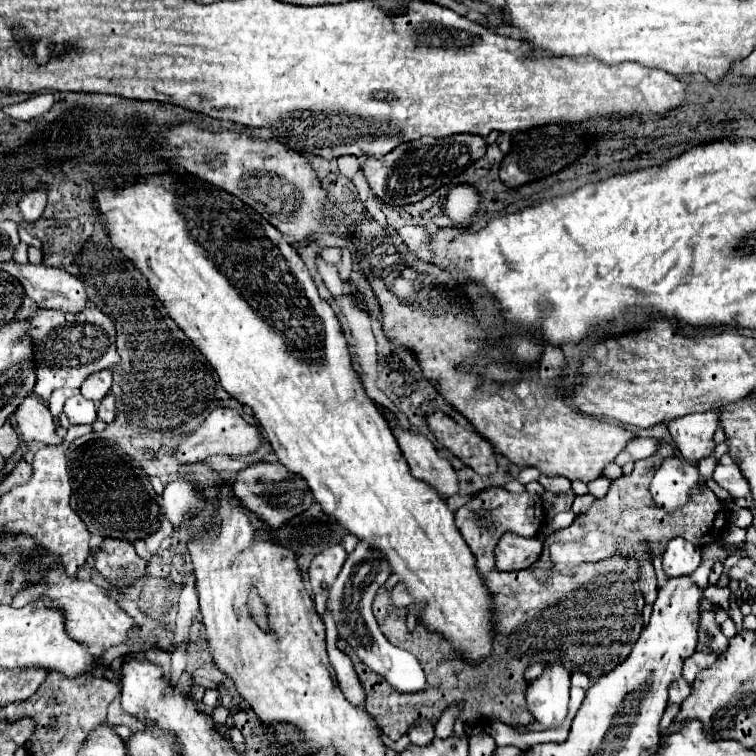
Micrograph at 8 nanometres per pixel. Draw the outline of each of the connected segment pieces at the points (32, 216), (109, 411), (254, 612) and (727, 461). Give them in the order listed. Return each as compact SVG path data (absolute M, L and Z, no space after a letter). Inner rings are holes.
M36 191L36 193L28 193L26 197L22 197L22 201L18 203L20 207L20 213L24 217L26 223L34 223L36 219L42 217L44 213L44 207L46 207L46 197L44 193Z
M108 393L98 407L98 419L102 419L104 423L112 423L114 417L116 417L116 399L112 393Z
M252 587L250 589L250 597L248 597L248 611L250 611L250 617L256 621L256 625L260 629L268 629L268 611L264 607L266 607L264 601L256 593L256 589Z
M724 453L718 459L718 465L714 469L712 479L722 489L726 489L732 497L748 497L750 495L748 493L748 483L744 481L744 475L740 471L740 463L730 453Z

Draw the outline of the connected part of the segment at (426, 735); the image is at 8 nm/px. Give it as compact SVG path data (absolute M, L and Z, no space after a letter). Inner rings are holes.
M422 721L408 731L408 737L414 745L428 745L434 739L434 725L430 721Z

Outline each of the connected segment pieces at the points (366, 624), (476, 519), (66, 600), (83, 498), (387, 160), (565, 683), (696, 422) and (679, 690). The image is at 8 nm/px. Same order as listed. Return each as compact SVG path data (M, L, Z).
M360 541L360 545L348 555L336 581L330 585L326 607L336 621L338 637L344 637L350 643L350 647L356 651L356 655L362 659L366 667L378 673L392 689L400 693L418 693L426 687L426 677L418 659L412 653L390 645L390 641L382 635L372 615L372 599L376 591L384 585L388 575L388 563L380 557L380 553L376 555L376 549L370 549Z
M488 487L470 497L470 501L456 511L456 525L472 549L478 569L482 573L494 571L496 561L494 561L494 549L504 533L516 533L524 537L536 537L536 533L542 529L546 523L544 507L542 507L542 497L536 493L510 493L504 487Z
M52 567L42 571L42 583L48 583L50 589L44 593L42 603L48 607L62 607L66 613L66 631L72 639L78 639L88 645L88 653L94 653L94 657L102 655L112 645L118 645L126 639L126 631L134 625L132 617L128 617L118 603L108 597L108 591L100 585L94 585L92 581L82 581L76 577L64 575L64 569Z
M90 441L76 447L68 457L72 481L72 509L82 517L88 531L100 537L134 541L156 531L156 493L148 475L132 465L132 459L112 441Z
M456 133L442 139L420 137L416 141L398 145L396 149L392 149L382 157L374 157L374 155L366 157L362 171L376 197L380 197L390 205L408 205L422 201L424 197L432 195L438 187L448 185L466 167L470 167L480 157L484 157L484 153L486 153L486 141L480 135Z
M546 665L544 675L532 681L526 689L530 713L546 729L560 727L568 715L568 691L570 671L562 665Z
M716 411L690 413L668 423L668 431L684 455L684 459L696 463L714 451L714 433L718 425Z
M678 679L670 685L668 693L670 693L670 703L682 703L692 693L692 689L684 679Z

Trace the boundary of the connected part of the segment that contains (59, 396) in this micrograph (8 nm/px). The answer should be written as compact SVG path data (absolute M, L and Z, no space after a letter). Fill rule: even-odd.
M60 387L60 389L56 389L56 391L52 393L50 401L48 401L50 413L52 413L52 415L60 415L60 413L62 413L62 407L64 407L64 403L66 403L66 399L79 393L80 390L78 388Z

